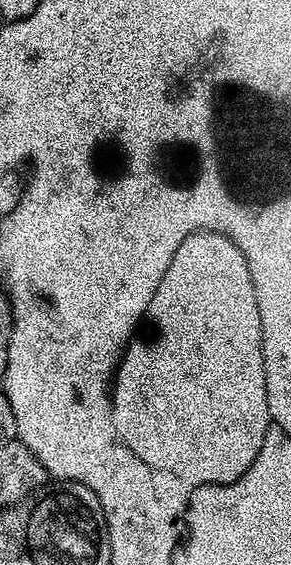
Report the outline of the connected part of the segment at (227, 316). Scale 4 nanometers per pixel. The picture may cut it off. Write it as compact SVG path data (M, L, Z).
M196 236L196 238L188 240L180 248L174 266L170 268L160 292L156 294L156 300L152 306L152 320L154 320L156 328L150 328L146 340L136 344L130 350L126 362L122 366L120 378L118 378L116 424L122 432L122 436L142 456L142 458L138 458L138 462L142 462L144 466L148 466L152 470L174 470L178 474L198 478L198 480L230 480L230 478L238 476L246 468L246 464L252 460L252 456L256 454L256 450L262 442L264 422L266 422L266 404L264 404L264 384L262 384L262 360L258 354L256 304L254 304L246 266L242 262L240 254L234 250L234 246L218 236L208 236L208 238Z

